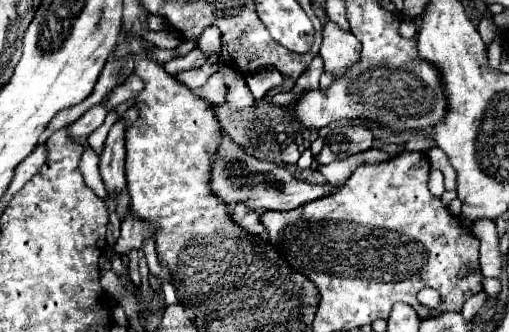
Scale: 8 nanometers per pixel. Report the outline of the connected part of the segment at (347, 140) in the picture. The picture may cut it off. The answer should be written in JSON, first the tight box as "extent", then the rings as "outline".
{"extent":[316,126,374,164],"outline":[[[364,126],[332,128],[324,136],[324,148],[316,160],[320,164],[330,164],[334,160],[342,160],[342,158],[348,158],[352,154],[372,148],[372,142],[374,142],[372,132]]]}

